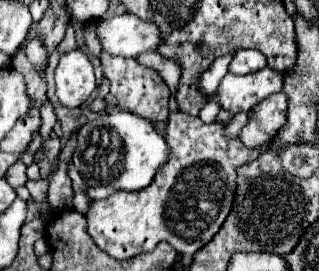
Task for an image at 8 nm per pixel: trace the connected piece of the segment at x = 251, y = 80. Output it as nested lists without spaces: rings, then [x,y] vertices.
[[[265,66],[259,72],[245,74],[245,76],[227,74],[217,88],[217,98],[221,102],[221,108],[225,108],[233,114],[251,110],[267,96],[281,92],[283,78],[285,78],[285,74],[273,72],[273,68],[269,68],[269,66]]]

